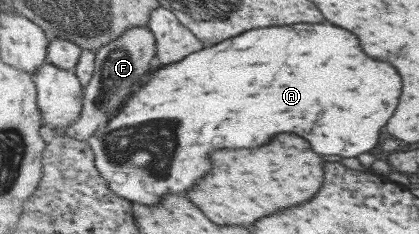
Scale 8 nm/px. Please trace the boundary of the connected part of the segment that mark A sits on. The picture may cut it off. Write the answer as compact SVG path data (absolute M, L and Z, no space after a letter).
M299 24L299 26L257 28L257 30L247 30L247 34L241 34L239 38L233 38L233 40L229 38L227 42L221 42L217 46L203 48L203 50L199 50L199 52L183 58L181 62L163 66L161 70L151 68L147 72L143 83L135 92L133 92L133 89L131 90L131 96L125 98L125 103L120 110L107 125L95 132L90 138L89 143L95 151L96 166L99 168L99 172L110 183L111 190L115 194L119 194L121 198L127 198L127 200L134 204L157 206L157 204L161 204L163 196L167 196L167 194L187 194L187 192L191 192L197 186L197 182L203 176L211 174L211 170L213 170L211 152L223 150L223 148L229 148L229 150L237 150L237 148L259 148L259 146L269 144L277 134L283 134L283 132L295 132L295 134L307 138L311 142L313 150L319 152L319 154L323 154L323 156L335 154L335 156L355 158L355 156L359 156L363 152L369 152L369 150L373 150L379 144L381 128L389 122L389 118L395 114L395 110L397 110L397 106L401 102L401 86L403 84L401 84L399 72L391 64L379 62L379 60L373 60L371 56L367 56L363 52L363 48L361 48L359 38L353 32L345 30L345 28L337 28L337 26L331 26L331 24Z

